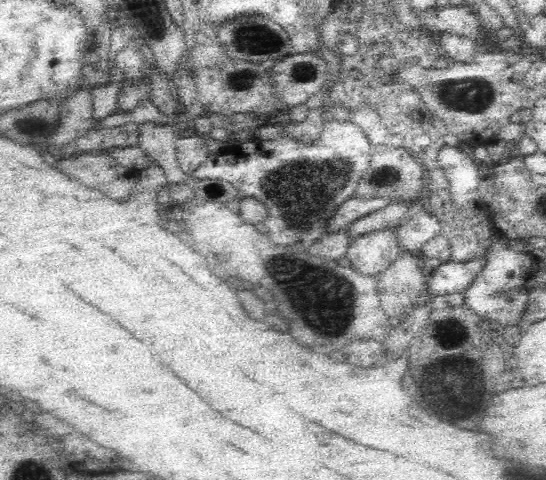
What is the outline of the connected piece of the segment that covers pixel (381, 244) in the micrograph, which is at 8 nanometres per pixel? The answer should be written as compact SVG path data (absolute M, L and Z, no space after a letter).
M386 225L351 239L344 262L357 271L376 276L402 253L398 239L399 226Z

